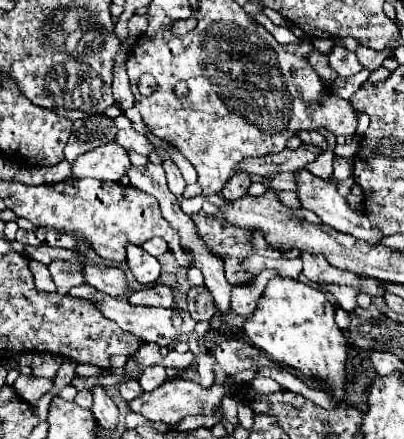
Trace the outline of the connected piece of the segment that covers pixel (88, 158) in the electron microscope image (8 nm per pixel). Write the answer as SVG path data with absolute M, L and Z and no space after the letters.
M117 142L105 144L79 156L73 162L73 178L95 178L101 182L119 182L131 166L129 154Z

